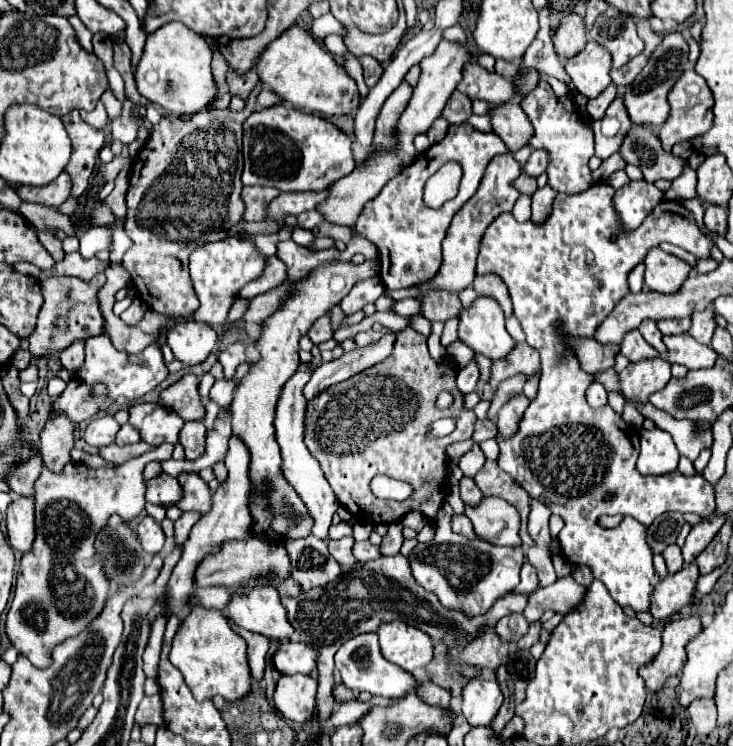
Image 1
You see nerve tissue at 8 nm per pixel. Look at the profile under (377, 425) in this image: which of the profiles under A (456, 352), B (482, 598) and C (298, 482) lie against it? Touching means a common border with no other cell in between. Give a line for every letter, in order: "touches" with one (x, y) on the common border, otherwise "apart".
A: touches (453, 362)
B: touches (437, 511)
C: touches (315, 458)

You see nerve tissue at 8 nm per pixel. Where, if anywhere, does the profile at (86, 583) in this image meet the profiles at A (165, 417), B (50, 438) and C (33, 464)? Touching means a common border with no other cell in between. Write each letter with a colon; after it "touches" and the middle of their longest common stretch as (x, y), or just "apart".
A: touches (164, 443)
B: touches (54, 471)
C: touches (36, 481)

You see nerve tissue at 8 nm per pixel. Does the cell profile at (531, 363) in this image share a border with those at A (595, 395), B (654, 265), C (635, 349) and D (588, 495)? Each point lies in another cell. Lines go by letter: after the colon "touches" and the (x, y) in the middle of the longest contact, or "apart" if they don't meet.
A: apart
B: apart
C: apart
D: touches (539, 355)

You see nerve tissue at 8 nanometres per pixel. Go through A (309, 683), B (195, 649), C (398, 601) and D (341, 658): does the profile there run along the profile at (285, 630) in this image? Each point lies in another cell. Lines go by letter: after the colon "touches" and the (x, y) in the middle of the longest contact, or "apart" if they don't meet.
A: apart
B: touches (226, 617)
C: touches (286, 616)
D: apart

